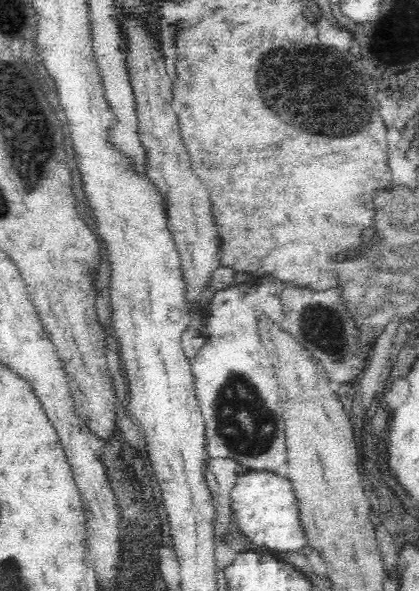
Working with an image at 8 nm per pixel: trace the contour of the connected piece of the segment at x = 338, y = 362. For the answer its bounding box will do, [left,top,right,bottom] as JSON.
[281,285,372,384]

